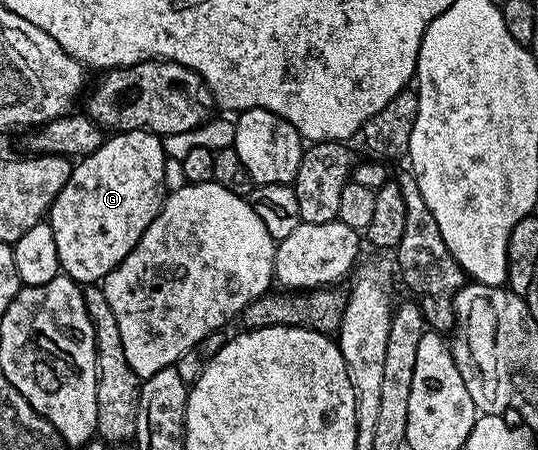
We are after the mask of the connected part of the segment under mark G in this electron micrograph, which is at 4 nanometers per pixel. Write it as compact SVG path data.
M120 131L104 138L93 154L82 156L72 166L69 181L61 193L57 193L49 212L62 274L80 285L98 284L135 248L153 217L163 208L167 191L165 161L169 157L168 152L163 152L163 143L164 140L152 131Z

